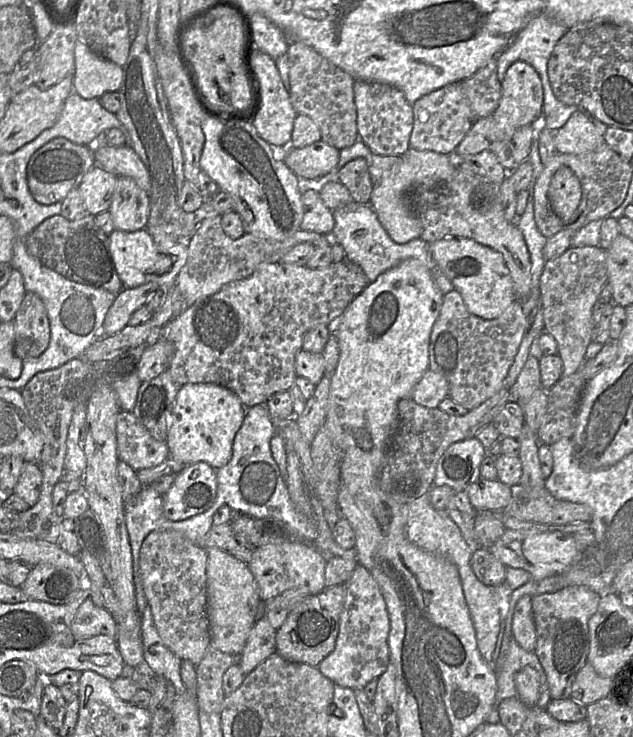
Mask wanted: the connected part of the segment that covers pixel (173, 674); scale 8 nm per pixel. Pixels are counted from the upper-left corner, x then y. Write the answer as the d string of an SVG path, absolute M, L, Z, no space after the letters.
M158 643L161 650L158 653L152 653L152 646L149 648L151 656L148 656L147 650L144 650L145 670L156 675L161 675L168 679L174 686L177 694L182 694L188 690L180 676L181 660L164 643Z

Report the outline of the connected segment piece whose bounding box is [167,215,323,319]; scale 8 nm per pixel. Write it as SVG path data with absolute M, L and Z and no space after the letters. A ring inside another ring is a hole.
M221 215L203 219L186 240L187 261L179 271L174 285L167 291L167 300L173 306L173 319L198 300L219 292L224 285L247 278L262 264L280 262L294 246L301 243L314 244L321 236L323 235L316 232L298 230L281 241L246 233L240 238L231 239L221 227Z

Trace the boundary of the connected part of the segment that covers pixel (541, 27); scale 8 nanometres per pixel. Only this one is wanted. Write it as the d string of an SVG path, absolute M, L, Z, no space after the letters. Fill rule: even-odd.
M546 15L533 17L497 57L497 77L501 83L508 68L516 61L533 66L541 82L548 79L549 58L568 29Z

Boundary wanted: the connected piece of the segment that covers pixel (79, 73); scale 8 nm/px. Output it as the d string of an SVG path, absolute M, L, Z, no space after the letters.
M77 39L75 48L73 92L84 99L99 99L107 92L117 92L123 82L123 68L94 52L82 40Z

